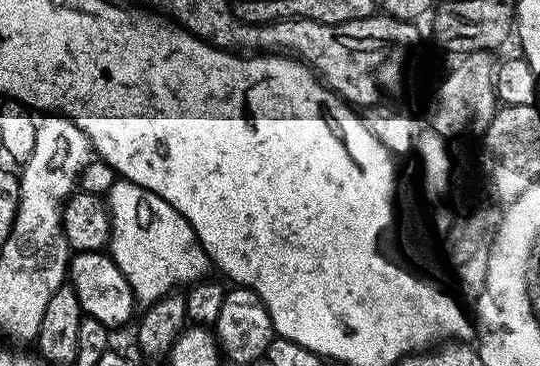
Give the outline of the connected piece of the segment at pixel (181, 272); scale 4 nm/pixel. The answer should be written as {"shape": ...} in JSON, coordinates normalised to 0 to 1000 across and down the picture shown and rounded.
{"shape":[[[220,484],[198,525],[194,552],[206,579],[204,702],[224,735],[231,768],[239,768],[243,798],[259,831],[278,833],[385,760],[389,740],[383,738],[394,730],[389,702],[350,604],[343,604],[313,549]]]}

